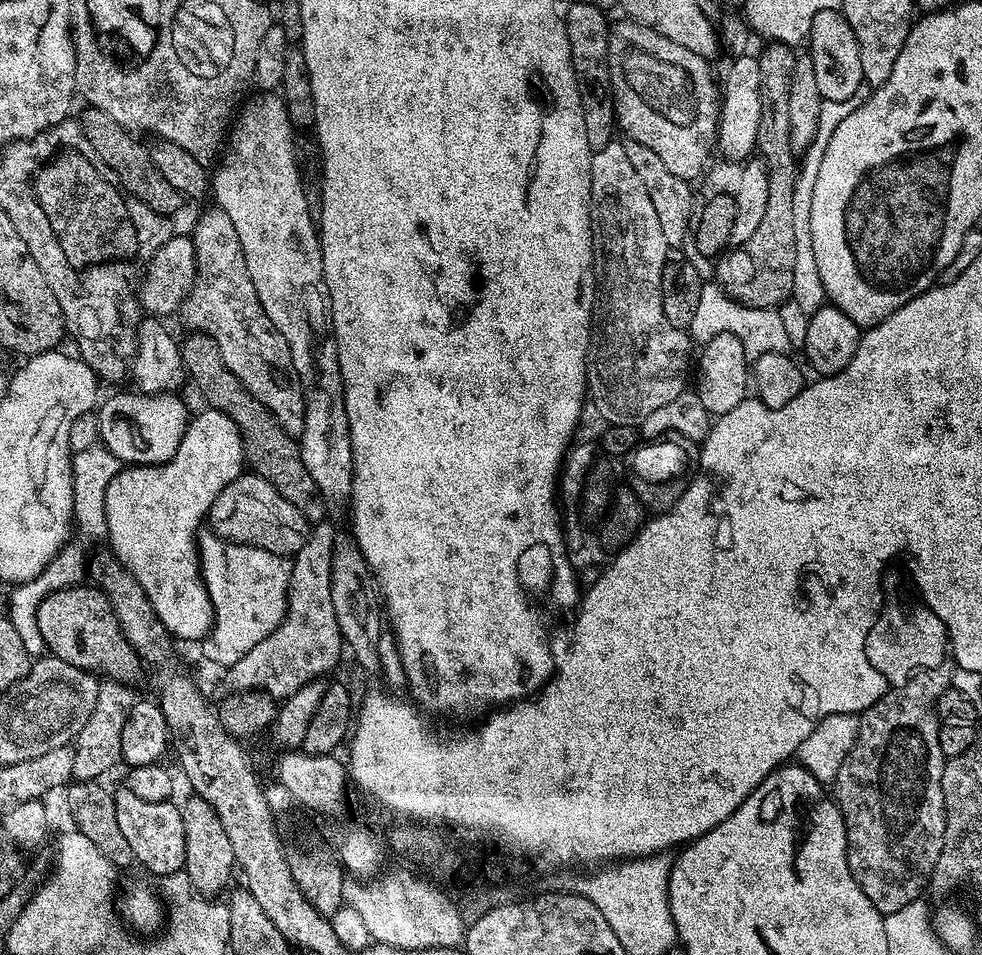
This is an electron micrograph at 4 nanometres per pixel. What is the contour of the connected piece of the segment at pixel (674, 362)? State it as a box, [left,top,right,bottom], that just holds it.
[588,142,694,426]

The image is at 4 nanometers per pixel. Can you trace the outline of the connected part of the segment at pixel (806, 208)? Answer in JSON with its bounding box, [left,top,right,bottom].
[791,83,872,315]

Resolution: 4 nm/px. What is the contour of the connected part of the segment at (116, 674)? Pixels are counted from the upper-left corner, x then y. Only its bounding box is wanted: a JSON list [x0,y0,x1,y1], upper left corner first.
[38,587,142,685]

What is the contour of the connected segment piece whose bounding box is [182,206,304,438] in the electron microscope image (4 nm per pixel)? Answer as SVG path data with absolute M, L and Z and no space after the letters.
M209 206L200 216L196 229L190 232L196 247L196 285L192 287L192 295L184 302L182 317L189 324L189 329L214 338L218 350L222 354L222 362L230 366L230 370L266 406L276 415L276 421L284 427L286 434L299 438L304 425L304 395L300 389L300 379L294 370L294 362L290 358L290 346L282 334L266 318L266 310L262 310L262 302L258 302L258 290L254 290L254 282L250 282L250 270L246 270L246 258L242 254L242 242L238 242L238 234L234 231L234 222L221 208Z

